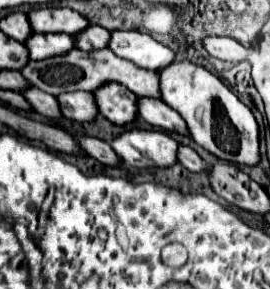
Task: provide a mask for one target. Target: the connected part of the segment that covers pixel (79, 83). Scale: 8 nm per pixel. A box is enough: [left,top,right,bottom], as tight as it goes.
[21,49,161,99]

